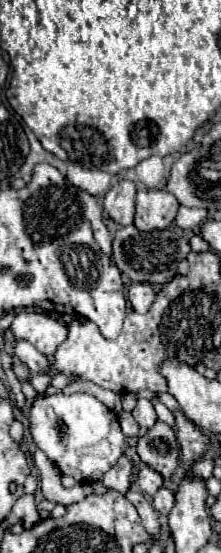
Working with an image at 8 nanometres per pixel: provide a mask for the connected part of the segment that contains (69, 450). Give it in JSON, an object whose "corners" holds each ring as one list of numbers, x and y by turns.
{"corners":[[52,394,40,396,28,414,30,432,36,446,66,476,78,482,98,482,122,456,126,437,120,430,118,416,90,394]]}

